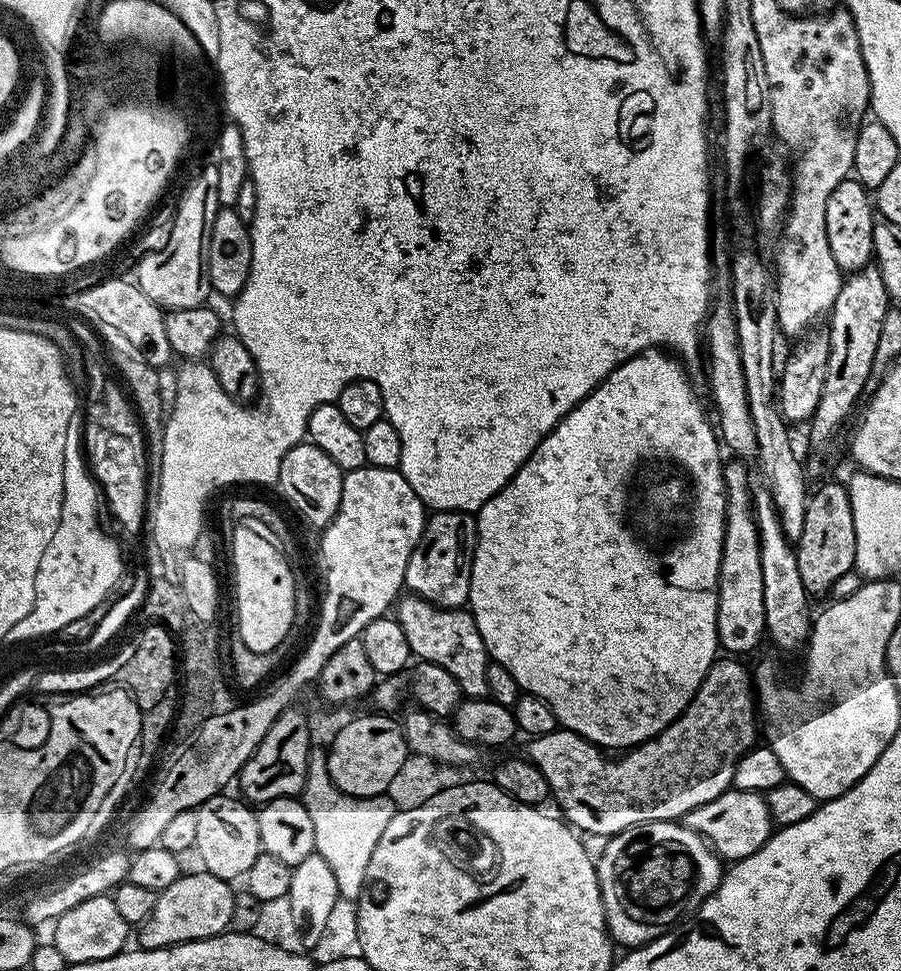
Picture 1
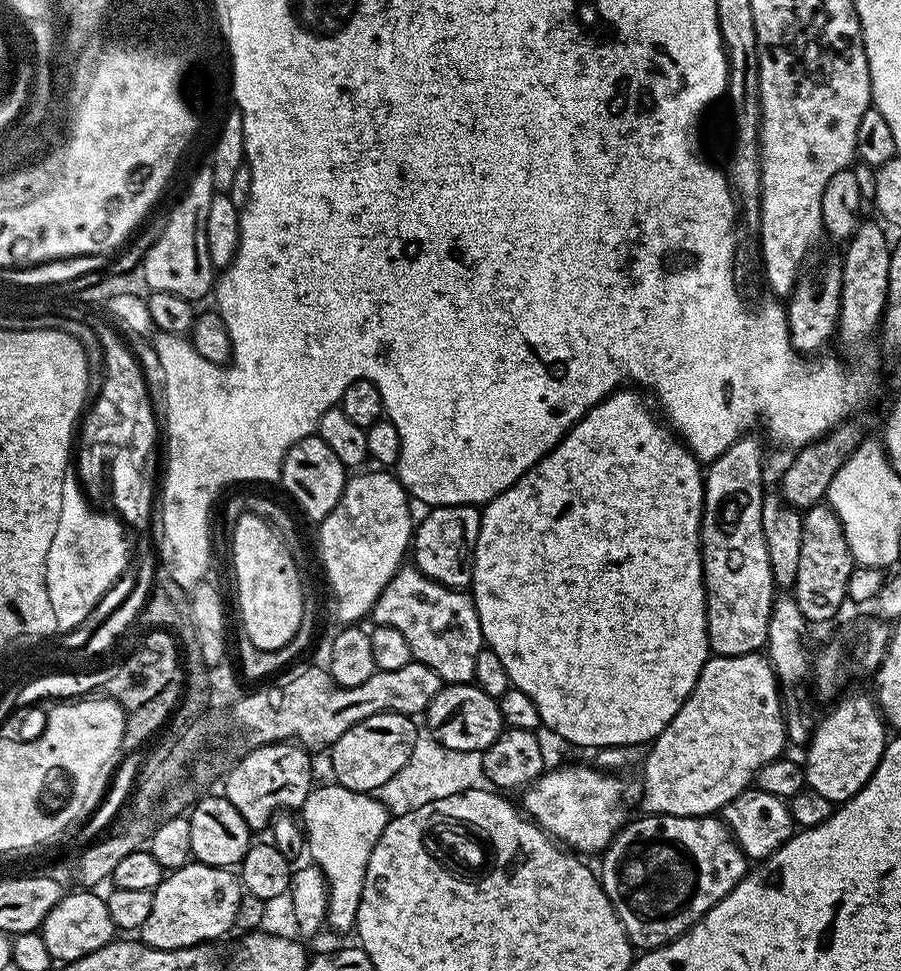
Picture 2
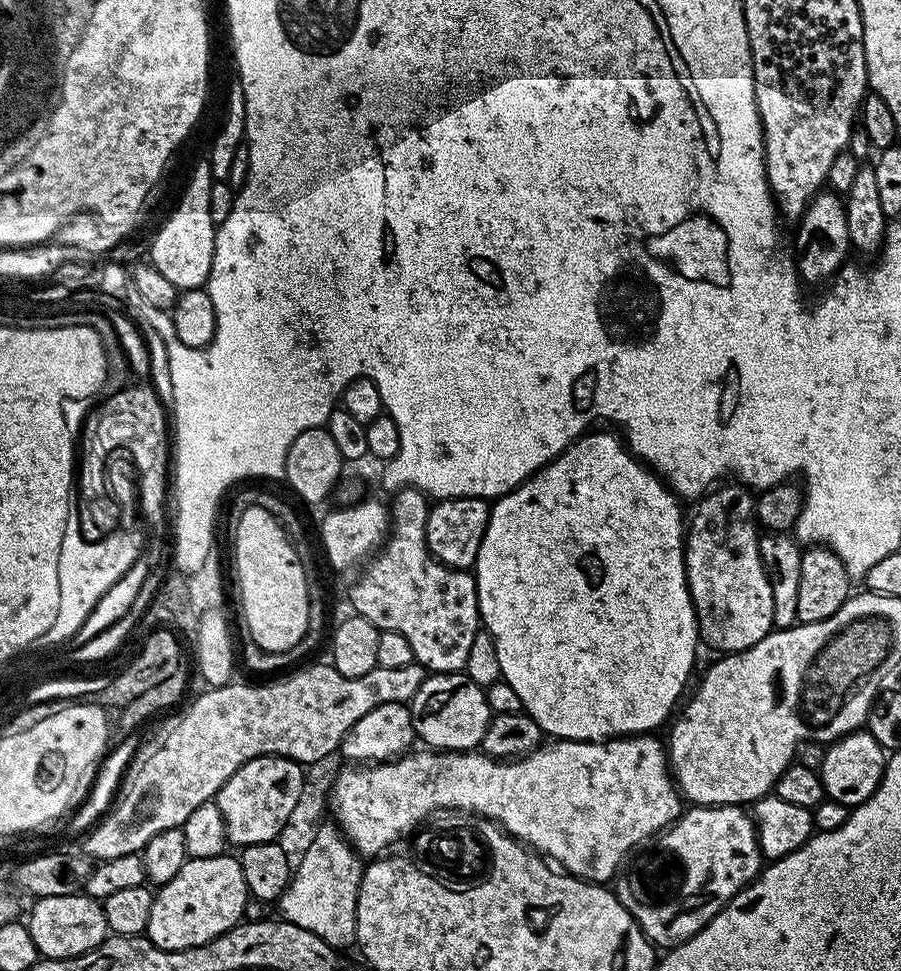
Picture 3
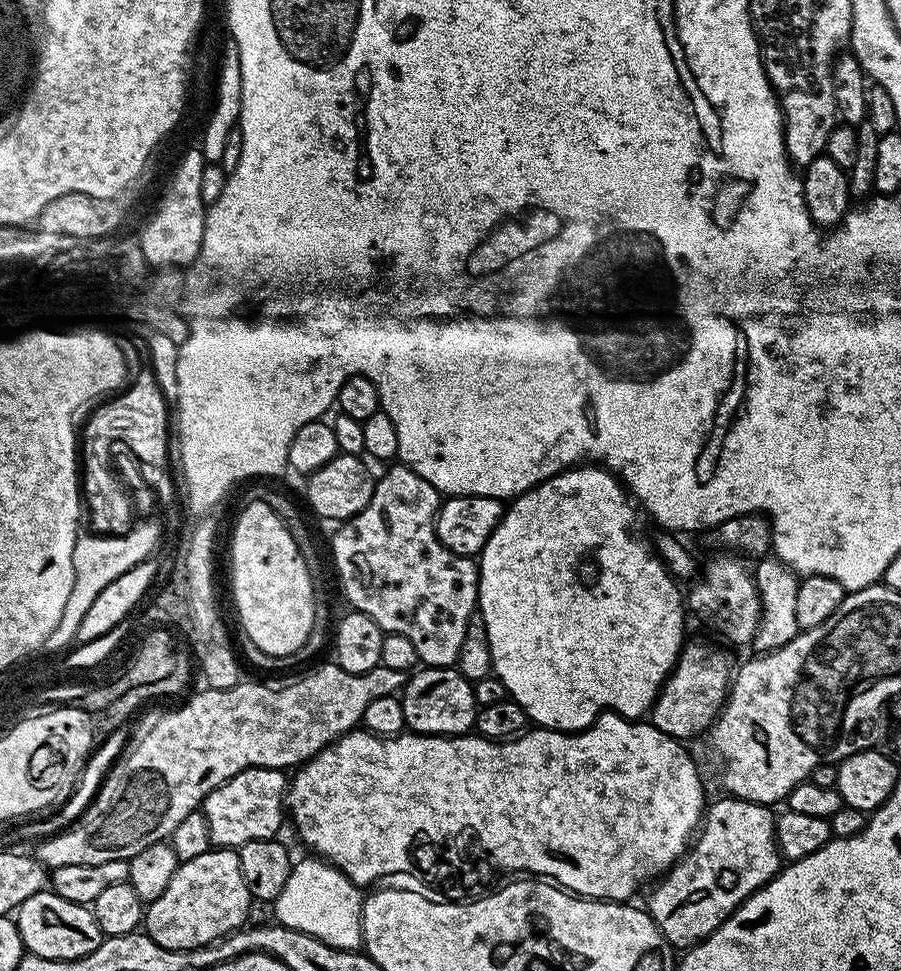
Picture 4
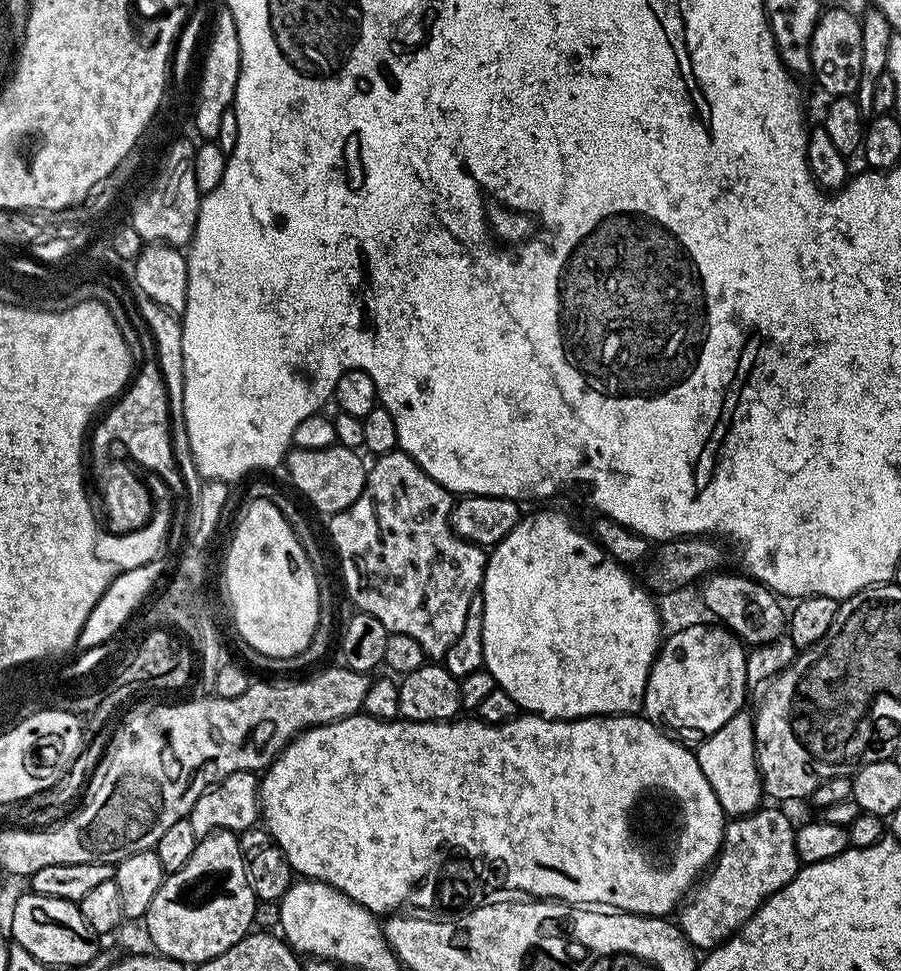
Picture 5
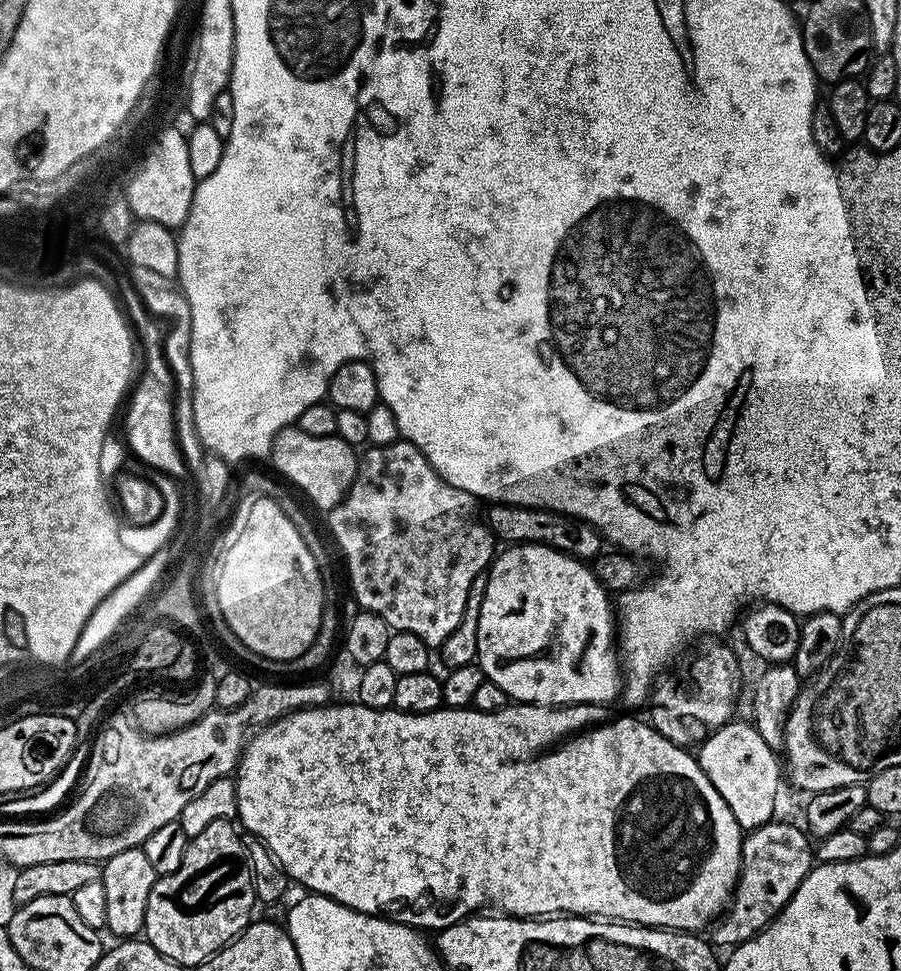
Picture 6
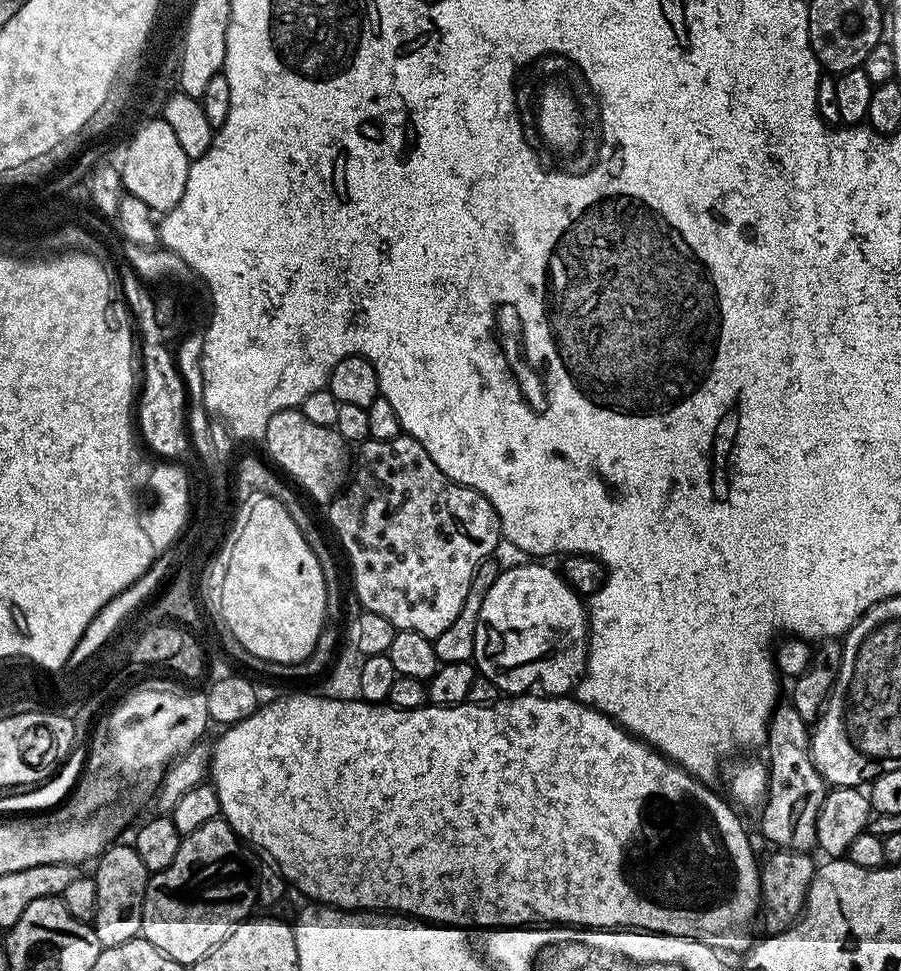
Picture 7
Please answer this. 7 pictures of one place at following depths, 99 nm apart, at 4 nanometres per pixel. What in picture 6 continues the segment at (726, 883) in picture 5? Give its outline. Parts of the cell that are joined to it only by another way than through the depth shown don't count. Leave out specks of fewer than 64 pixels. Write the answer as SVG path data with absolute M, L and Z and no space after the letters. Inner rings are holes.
M776 818L744 836L740 881L732 893L732 903L711 925L710 940L713 945L735 946L754 938L784 909L786 902L794 898L794 890L802 886L802 878L806 878L814 866L813 841L809 833L799 826L783 824L780 818Z

